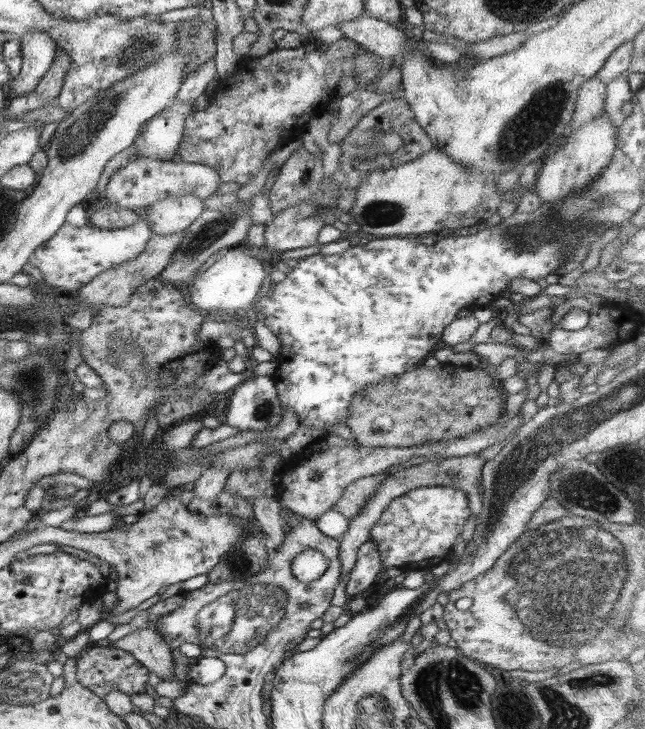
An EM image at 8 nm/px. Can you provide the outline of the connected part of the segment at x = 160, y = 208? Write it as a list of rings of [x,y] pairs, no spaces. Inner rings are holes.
[[[188,194],[166,197],[144,210],[153,233],[171,235],[186,230],[204,212],[203,199]]]

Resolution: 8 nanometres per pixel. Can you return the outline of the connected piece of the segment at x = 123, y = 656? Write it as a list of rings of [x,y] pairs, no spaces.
[[[89,645],[76,660],[76,678],[78,682],[102,698],[114,690],[120,690],[130,696],[134,693],[146,691],[149,673],[150,671],[129,652],[112,646]]]

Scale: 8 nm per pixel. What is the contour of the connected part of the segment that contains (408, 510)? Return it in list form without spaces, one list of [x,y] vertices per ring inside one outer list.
[[[447,486],[413,488],[388,504],[373,525],[371,540],[377,545],[384,567],[428,569],[448,559],[471,511],[462,489]]]

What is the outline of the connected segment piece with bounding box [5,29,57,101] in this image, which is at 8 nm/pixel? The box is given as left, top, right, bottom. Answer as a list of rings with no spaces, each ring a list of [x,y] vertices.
[[[32,29],[32,33],[26,33],[19,39],[22,44],[22,65],[18,75],[5,88],[7,101],[34,91],[40,77],[49,72],[57,55],[56,41],[48,31]]]

